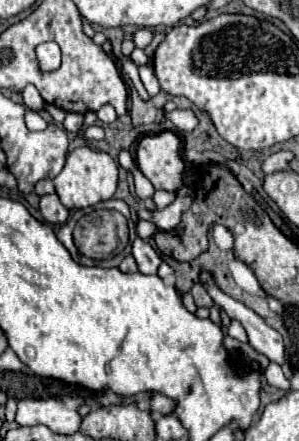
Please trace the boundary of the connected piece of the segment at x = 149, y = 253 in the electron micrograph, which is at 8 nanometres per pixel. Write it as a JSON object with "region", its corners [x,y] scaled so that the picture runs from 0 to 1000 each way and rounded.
{"region":[[[452,542],[445,546],[445,583],[458,592],[458,605],[472,619],[485,624],[505,624],[505,619],[525,619],[525,605],[532,596],[545,592],[538,578],[518,569],[518,560],[478,542]]]}

